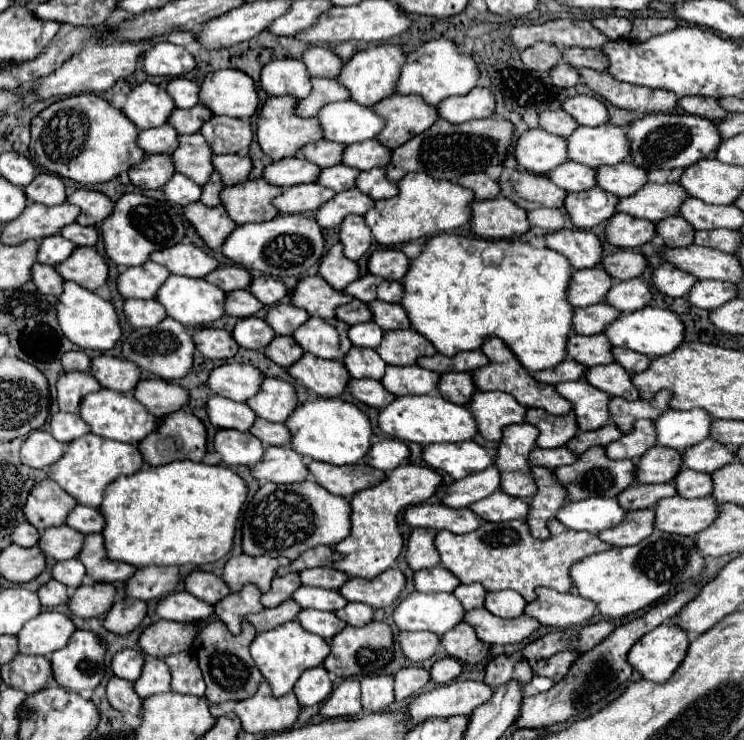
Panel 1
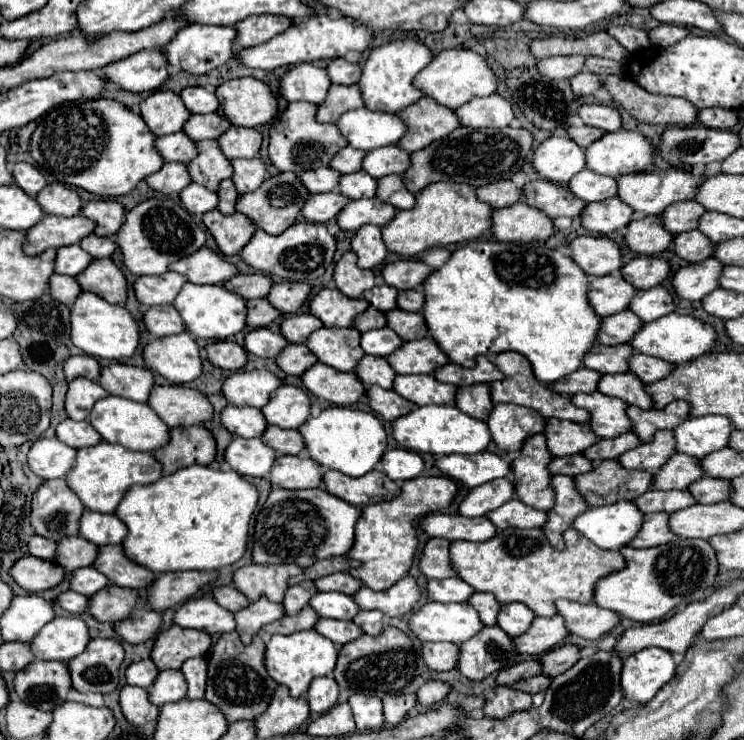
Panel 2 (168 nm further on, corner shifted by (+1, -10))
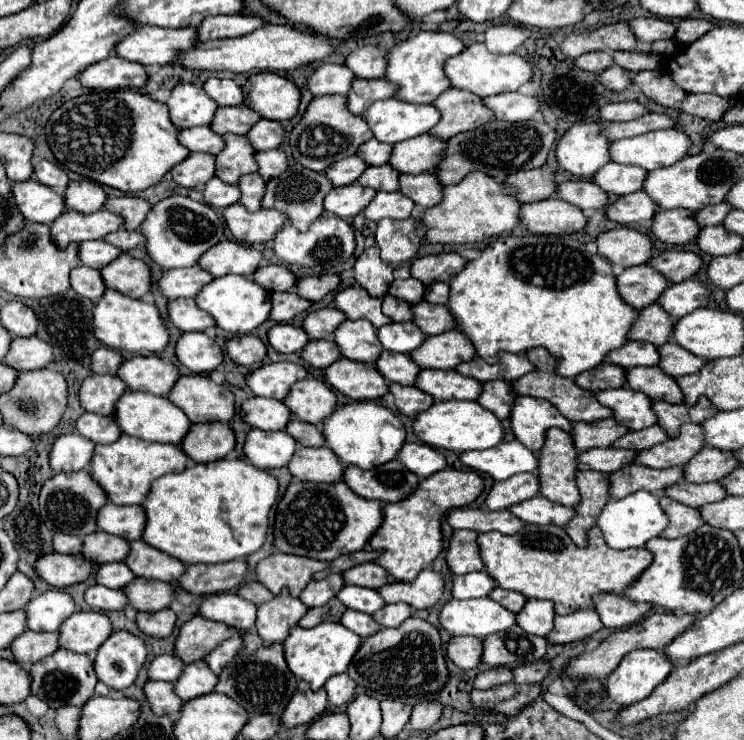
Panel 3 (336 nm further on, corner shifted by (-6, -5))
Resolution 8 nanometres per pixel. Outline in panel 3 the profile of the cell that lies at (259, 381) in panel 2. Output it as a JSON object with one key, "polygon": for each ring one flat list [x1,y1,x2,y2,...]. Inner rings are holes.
{"polygon":[[268,363,258,367,246,379,250,391,258,397,270,397,282,401,292,383,306,377,306,369,296,363]]}

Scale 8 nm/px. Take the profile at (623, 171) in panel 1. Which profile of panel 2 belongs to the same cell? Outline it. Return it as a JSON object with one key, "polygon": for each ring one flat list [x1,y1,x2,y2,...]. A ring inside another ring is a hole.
{"polygon":[[665,170,665,172,641,172,641,174,627,174,619,176,619,198,629,202,633,210,645,214,663,214,663,210,675,202,695,200,697,188,705,182,707,174,693,174,689,170]]}

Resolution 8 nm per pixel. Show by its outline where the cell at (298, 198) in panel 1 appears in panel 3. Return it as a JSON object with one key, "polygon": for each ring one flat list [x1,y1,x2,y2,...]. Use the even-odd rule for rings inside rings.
{"polygon":[[358,183,336,187,324,197,324,211,338,217,356,217,376,195,374,189,362,187]]}

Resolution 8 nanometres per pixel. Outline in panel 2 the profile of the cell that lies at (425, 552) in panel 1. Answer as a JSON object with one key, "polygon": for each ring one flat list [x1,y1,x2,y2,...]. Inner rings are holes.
{"polygon":[[431,538,427,542,419,562,419,568,427,578,443,580,457,574,449,560,449,544,451,540,445,540,445,538]]}

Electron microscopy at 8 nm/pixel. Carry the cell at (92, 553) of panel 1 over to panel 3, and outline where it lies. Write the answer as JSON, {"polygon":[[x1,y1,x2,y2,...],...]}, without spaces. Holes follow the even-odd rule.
{"polygon":[[142,539,130,541,130,553,124,559,124,563,132,569,136,577,166,581,166,583,174,583,186,569,184,563,146,545]]}

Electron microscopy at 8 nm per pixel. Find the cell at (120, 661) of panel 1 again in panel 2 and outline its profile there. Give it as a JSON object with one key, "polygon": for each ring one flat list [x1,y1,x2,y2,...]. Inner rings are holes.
{"polygon":[[149,658,149,660,139,660,139,662,133,662,125,676,127,676,127,684,133,684,133,686,141,686,141,688,149,688,155,678,159,674,159,668,155,666,155,662]]}

